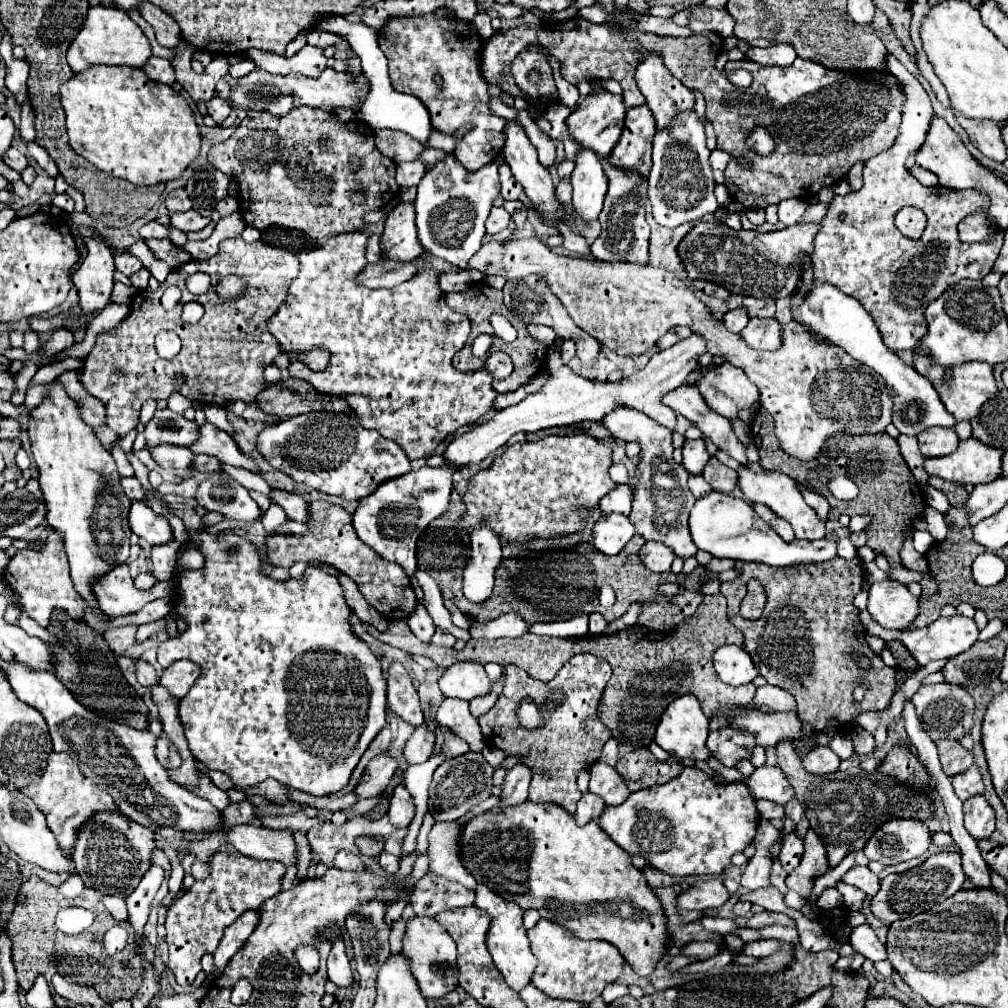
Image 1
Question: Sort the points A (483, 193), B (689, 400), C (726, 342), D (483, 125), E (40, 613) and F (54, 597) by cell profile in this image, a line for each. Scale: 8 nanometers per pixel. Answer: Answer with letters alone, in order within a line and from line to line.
A
B
C
D
E F

